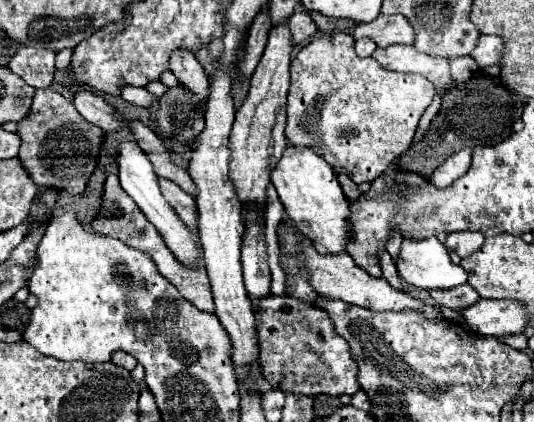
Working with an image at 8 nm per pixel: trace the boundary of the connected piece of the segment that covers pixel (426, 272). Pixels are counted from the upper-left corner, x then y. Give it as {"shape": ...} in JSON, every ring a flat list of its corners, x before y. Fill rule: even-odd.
{"shape":[[428,238,428,240,420,240,420,242,404,240,396,268,408,284,424,288,424,290,450,290,460,284,466,284,466,270,450,260,446,246,440,244,436,238]]}

